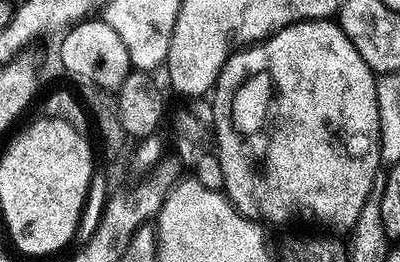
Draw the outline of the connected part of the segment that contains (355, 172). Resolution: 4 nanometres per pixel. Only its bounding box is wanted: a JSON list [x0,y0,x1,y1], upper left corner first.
[219,18,381,229]

